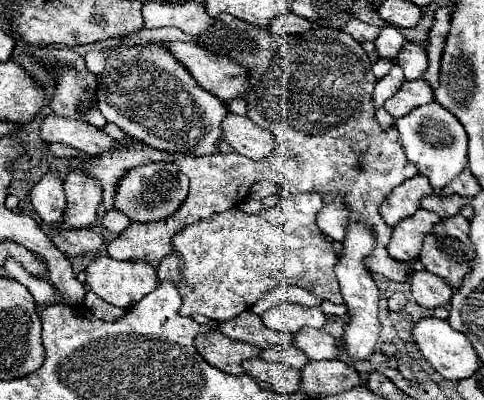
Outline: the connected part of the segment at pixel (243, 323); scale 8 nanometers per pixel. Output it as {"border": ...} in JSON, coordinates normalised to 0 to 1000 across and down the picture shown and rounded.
{"border":[[[504,778],[504,783],[455,808],[450,823],[483,853],[504,853],[504,858],[529,863],[537,873],[558,873],[566,863],[607,853],[599,843],[599,833],[591,843],[591,833],[583,833],[583,828],[562,828],[562,823],[545,818],[537,793],[525,788],[521,778]]]}

